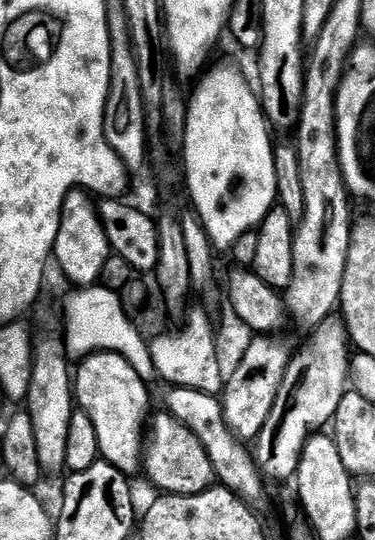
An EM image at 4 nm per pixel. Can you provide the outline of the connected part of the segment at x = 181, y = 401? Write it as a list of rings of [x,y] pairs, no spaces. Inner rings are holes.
[[[175,386],[170,392],[171,395],[166,399],[167,405],[170,406],[169,414],[199,438],[214,466],[217,482],[227,487],[245,503],[249,503],[251,507],[261,508],[261,503],[266,499],[264,476],[255,463],[255,456],[242,448],[245,447],[243,440],[239,439],[226,424],[223,400],[217,395],[209,395],[188,387]]]

